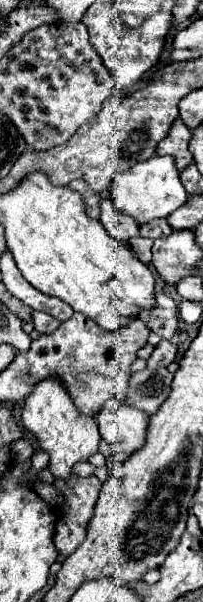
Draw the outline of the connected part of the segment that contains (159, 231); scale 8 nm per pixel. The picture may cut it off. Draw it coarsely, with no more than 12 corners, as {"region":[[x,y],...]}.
{"region":[[151,221],[139,227],[139,235],[159,239],[173,233],[167,221]]}

